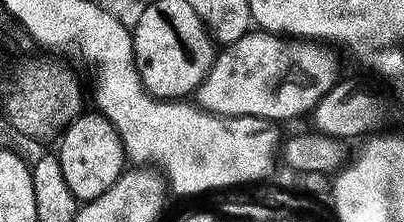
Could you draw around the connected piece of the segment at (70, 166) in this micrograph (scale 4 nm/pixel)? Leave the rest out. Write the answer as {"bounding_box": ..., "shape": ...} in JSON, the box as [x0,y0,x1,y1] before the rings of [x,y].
{"bounding_box":[58,111,126,203],"shape":[[[99,111],[91,112],[81,112],[59,138],[58,160],[62,179],[80,203],[90,202],[102,195],[126,169],[126,156],[118,131]]]}

